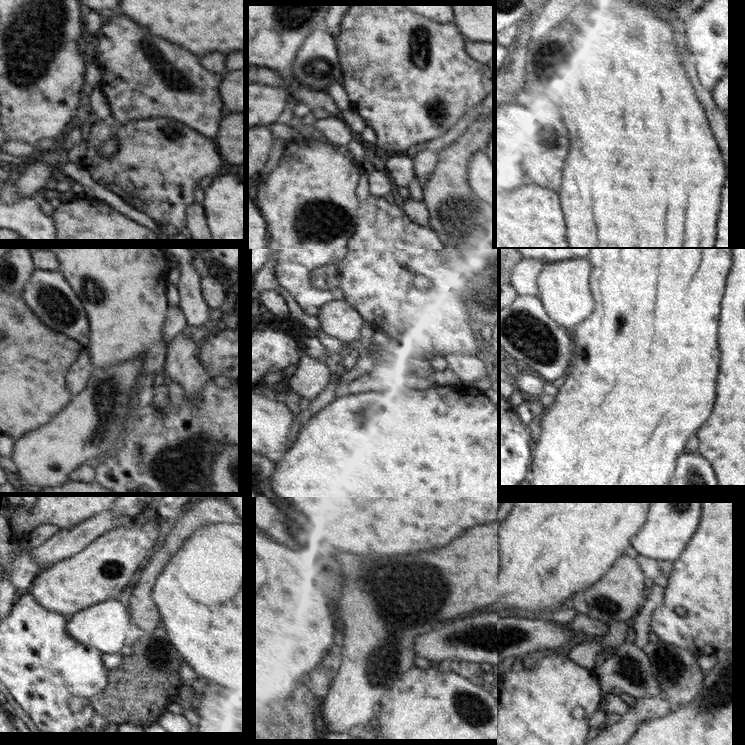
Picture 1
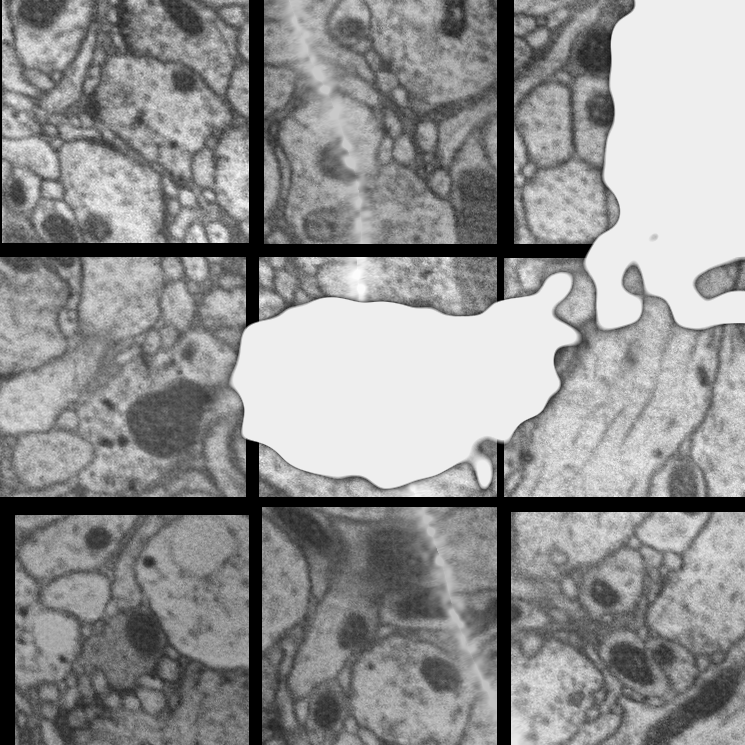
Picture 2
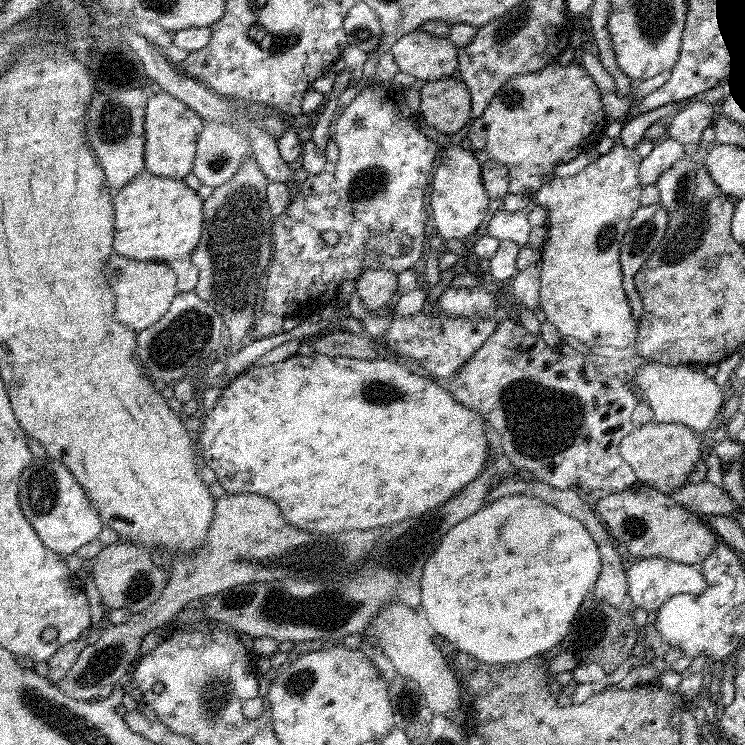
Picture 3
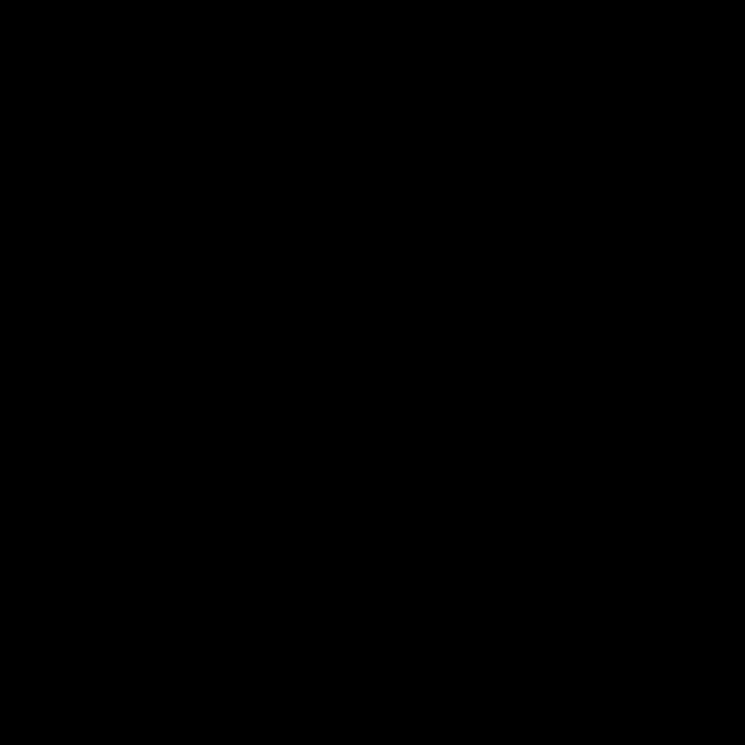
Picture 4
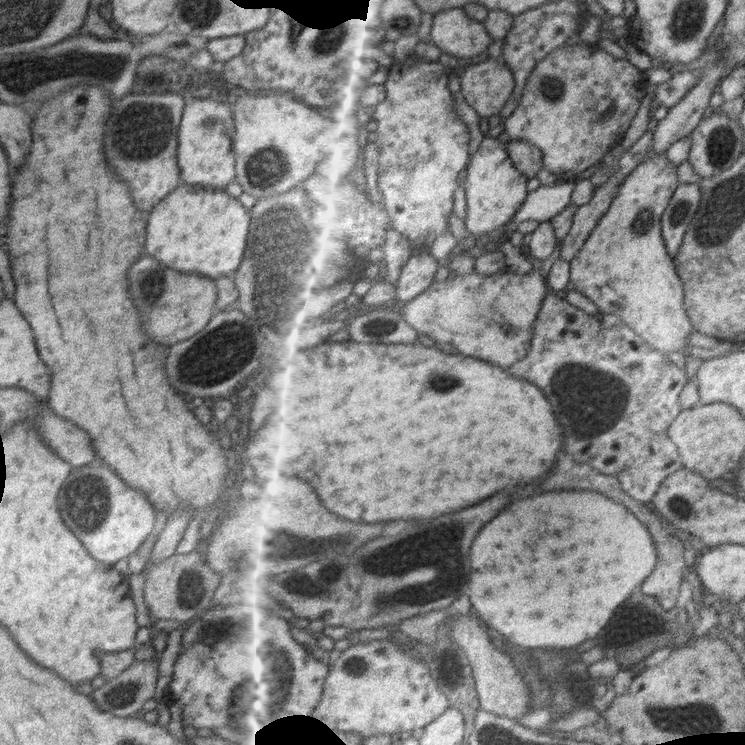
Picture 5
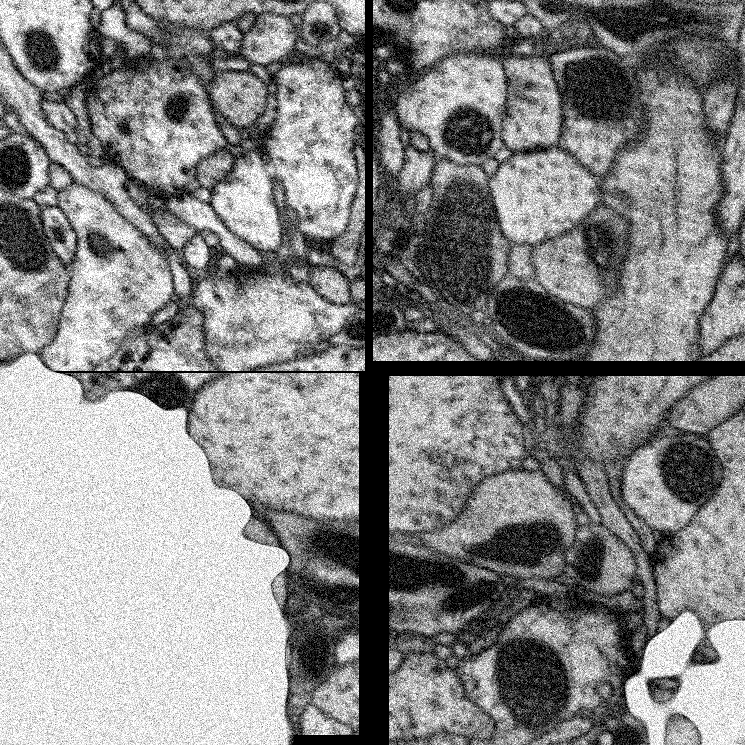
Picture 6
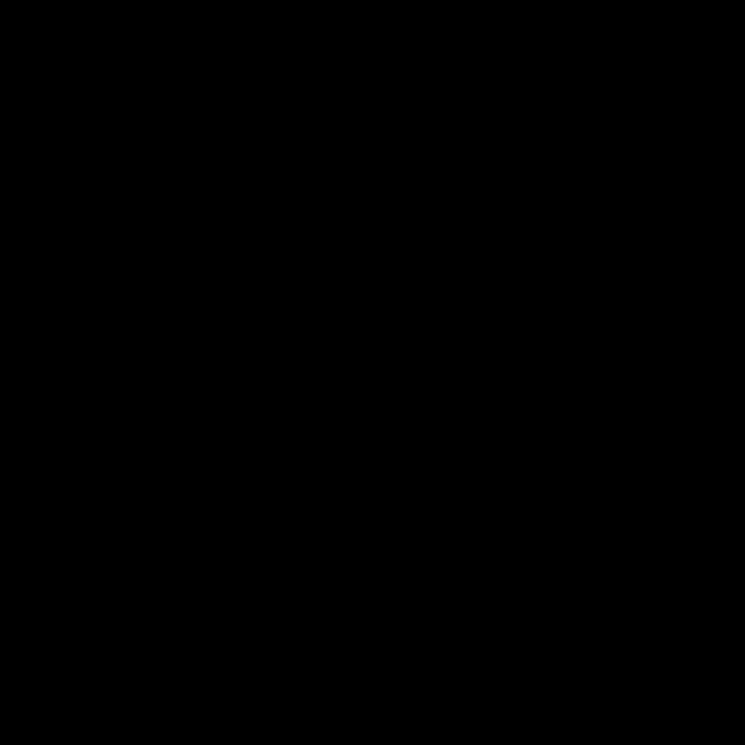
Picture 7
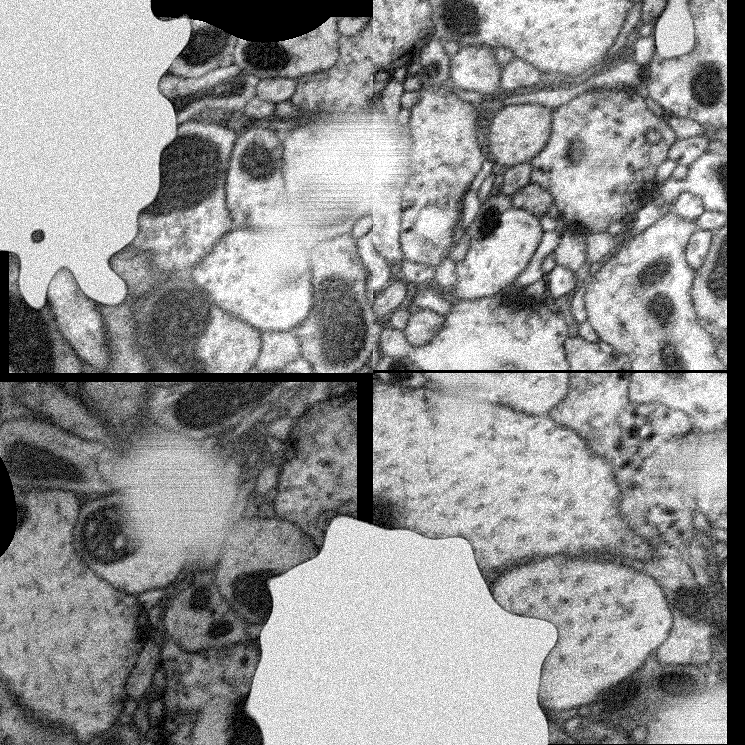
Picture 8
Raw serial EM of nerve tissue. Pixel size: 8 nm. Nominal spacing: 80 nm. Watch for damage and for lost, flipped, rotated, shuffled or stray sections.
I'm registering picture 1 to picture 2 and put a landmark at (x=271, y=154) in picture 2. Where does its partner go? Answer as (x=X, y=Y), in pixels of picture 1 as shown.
(x=255, y=216)

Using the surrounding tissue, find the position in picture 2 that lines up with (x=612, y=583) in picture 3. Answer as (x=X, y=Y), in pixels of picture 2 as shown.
(x=121, y=597)

